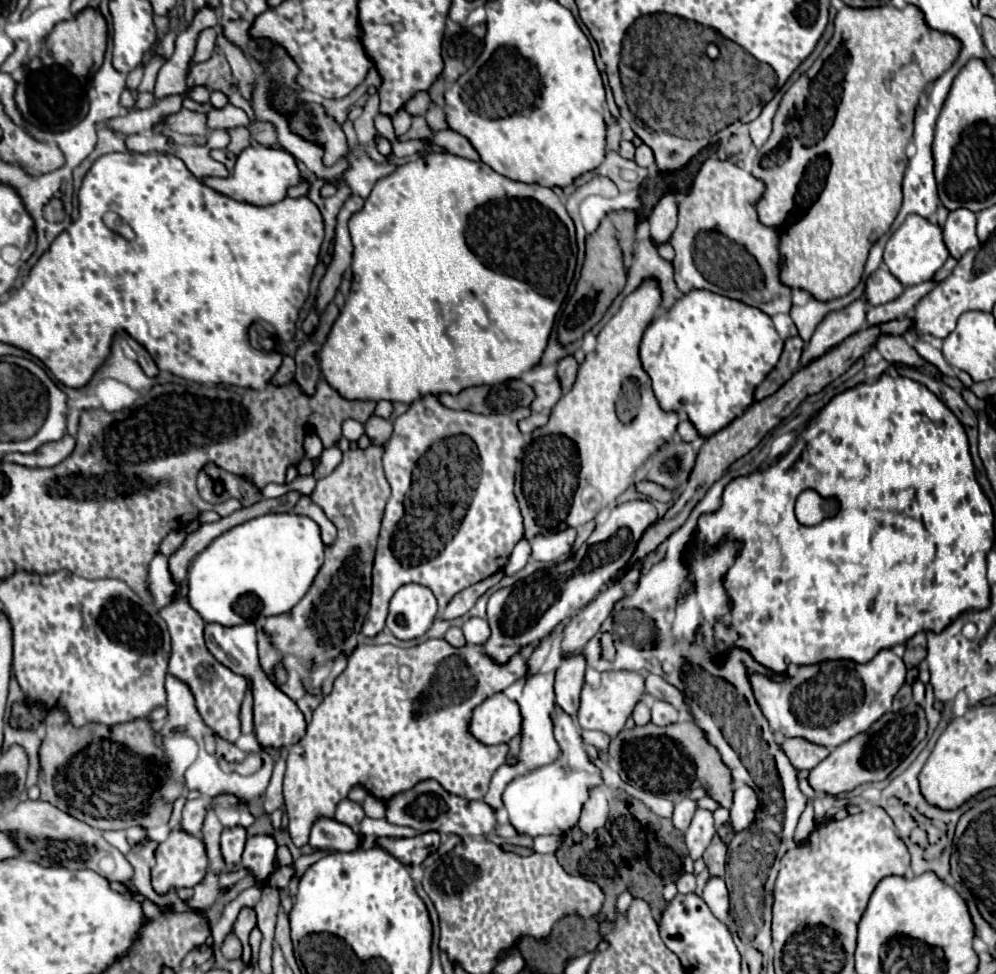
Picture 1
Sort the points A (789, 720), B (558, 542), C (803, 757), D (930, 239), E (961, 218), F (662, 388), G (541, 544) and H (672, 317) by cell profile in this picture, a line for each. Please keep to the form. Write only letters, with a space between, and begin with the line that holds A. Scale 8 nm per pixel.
A
B G
C
D
E
F H

